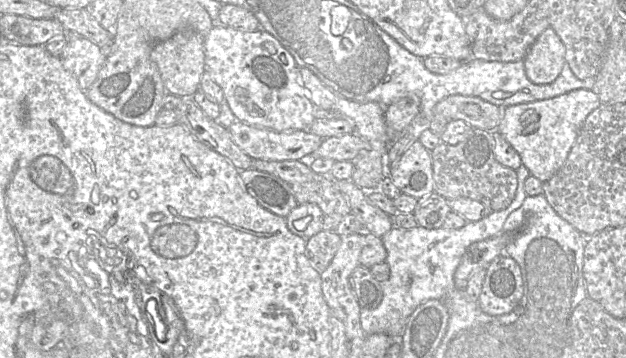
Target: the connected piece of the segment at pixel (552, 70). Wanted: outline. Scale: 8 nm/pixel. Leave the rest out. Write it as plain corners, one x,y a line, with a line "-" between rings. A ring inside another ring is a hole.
548,27
538,36
524,57
526,76
534,84
553,83
566,62
565,54
562,40

